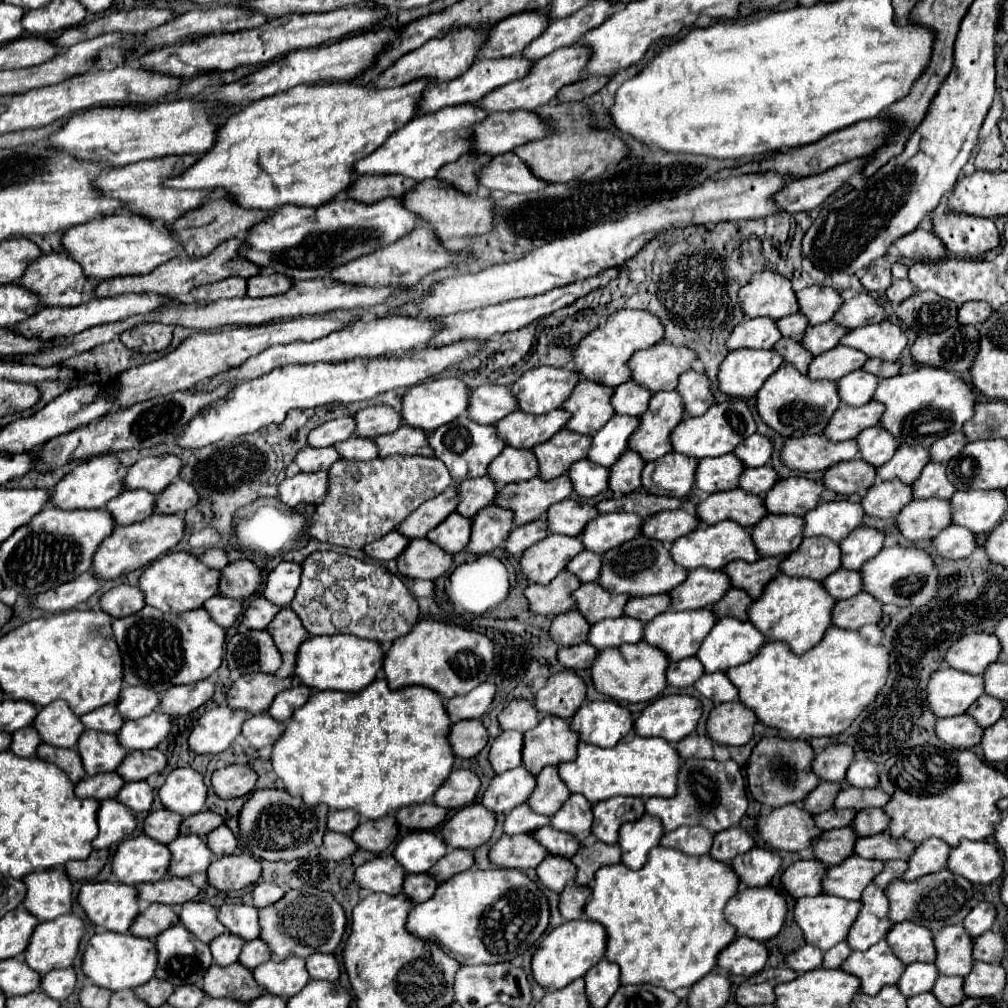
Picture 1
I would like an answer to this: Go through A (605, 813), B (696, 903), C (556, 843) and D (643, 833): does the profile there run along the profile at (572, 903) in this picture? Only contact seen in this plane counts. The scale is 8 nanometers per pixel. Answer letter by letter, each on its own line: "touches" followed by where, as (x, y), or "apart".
A: apart
B: touches (585, 902)
C: apart
D: apart

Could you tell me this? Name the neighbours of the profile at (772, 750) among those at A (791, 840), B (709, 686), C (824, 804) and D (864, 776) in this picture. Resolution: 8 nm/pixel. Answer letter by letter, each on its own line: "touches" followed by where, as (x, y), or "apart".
A: touches (786, 804)
B: apart
C: touches (810, 792)
D: apart

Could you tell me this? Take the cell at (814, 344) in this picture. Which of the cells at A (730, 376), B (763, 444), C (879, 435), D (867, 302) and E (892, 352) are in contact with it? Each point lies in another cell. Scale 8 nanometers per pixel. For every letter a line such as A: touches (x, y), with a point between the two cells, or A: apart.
A: apart
B: apart
C: apart
D: touches (839, 325)
E: touches (842, 337)

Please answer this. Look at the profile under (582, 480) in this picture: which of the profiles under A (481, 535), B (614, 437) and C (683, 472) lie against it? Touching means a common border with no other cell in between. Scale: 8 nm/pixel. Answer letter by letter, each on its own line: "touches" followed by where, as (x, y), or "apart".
A: apart
B: touches (596, 463)
C: apart

